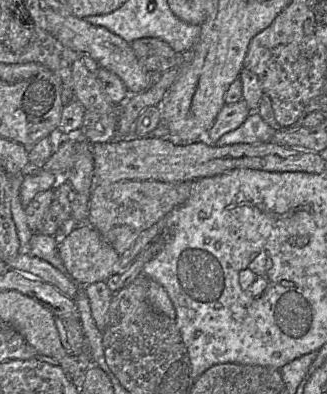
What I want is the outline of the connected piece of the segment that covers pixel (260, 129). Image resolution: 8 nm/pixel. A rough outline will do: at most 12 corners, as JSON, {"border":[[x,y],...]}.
{"border":[[257,111],[215,145],[264,144],[275,132]]}

